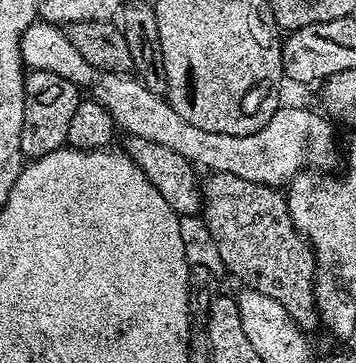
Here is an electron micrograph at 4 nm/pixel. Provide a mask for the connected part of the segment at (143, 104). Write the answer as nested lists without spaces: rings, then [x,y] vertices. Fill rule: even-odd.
[[[46,22],[31,24],[19,39],[19,49],[28,69],[69,78],[69,82],[89,94],[90,99],[105,106],[127,136],[149,138],[149,142],[166,146],[168,150],[181,154],[181,158],[194,164],[196,169],[208,173],[237,174],[237,178],[245,178],[245,182],[261,182],[270,188],[286,185],[304,170],[334,169],[331,167],[335,164],[335,132],[331,129],[332,123],[318,111],[280,106],[273,118],[269,118],[269,122],[253,134],[213,134],[209,130],[201,130],[201,126],[193,126],[193,122],[185,122],[185,118],[173,110],[167,99],[153,94],[134,75],[102,72],[100,68],[89,66],[73,42],[69,42],[66,31],[60,25]]]

